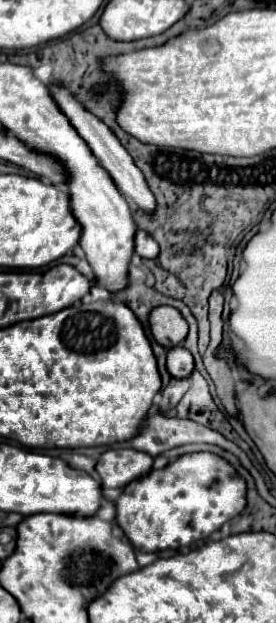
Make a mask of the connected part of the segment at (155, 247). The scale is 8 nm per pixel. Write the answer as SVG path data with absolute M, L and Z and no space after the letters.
M137 230L137 238L135 238L135 252L141 256L141 258L157 258L159 254L159 244L143 230Z

